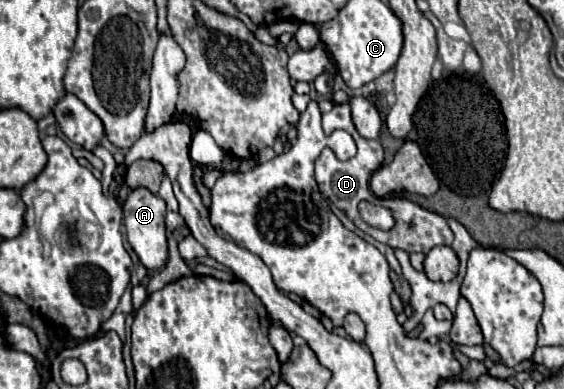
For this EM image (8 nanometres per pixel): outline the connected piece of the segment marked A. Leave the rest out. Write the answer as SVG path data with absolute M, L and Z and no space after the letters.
M133 188L123 202L125 236L147 270L161 270L167 264L167 230L165 230L165 200L151 194L147 188Z

